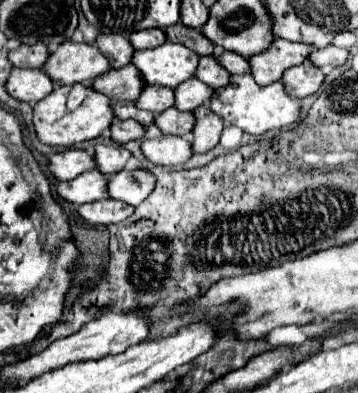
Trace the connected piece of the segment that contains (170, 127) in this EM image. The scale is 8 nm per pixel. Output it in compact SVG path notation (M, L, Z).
M168 108L160 114L156 114L154 126L158 126L164 134L188 138L188 134L194 128L194 118L192 118L192 112L180 112L176 108Z

